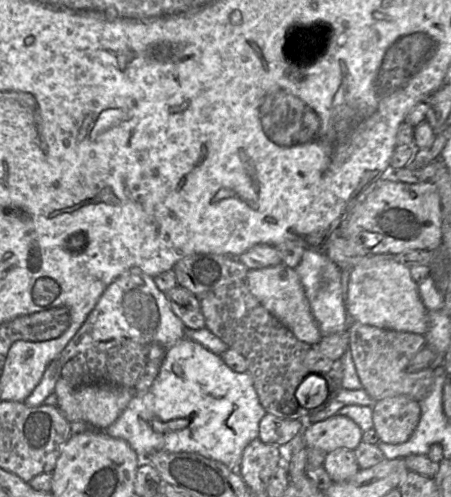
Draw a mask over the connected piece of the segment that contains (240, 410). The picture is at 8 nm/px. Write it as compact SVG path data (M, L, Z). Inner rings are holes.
M130 269L105 289L83 325L50 362L41 381L24 403L30 407L42 405L54 392L63 366L99 342L129 338L142 344L159 344L165 348L166 354L153 384L145 394L135 394L122 414L105 432L109 436L127 441L141 461L145 461L154 451L194 452L238 470L242 453L251 441L259 437L259 423L267 412L260 403L251 375L247 371L238 373L231 370L219 355L188 339L185 330L183 322L170 308L167 296L157 288L154 277L139 269Z

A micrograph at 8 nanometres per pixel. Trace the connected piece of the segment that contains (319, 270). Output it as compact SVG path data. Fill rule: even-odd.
M314 248L305 249L299 264L294 269L300 277L321 336L346 331L347 319L351 319L348 317L342 292L342 269L324 251Z

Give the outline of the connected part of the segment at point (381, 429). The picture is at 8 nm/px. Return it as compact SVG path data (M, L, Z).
M396 395L376 401L372 406L373 428L379 440L387 444L407 441L421 416L420 403L407 395Z

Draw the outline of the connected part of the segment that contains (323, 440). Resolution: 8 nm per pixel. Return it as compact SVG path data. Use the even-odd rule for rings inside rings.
M340 414L310 423L304 430L307 447L326 453L339 448L354 450L362 441L362 435L363 431L356 422Z

